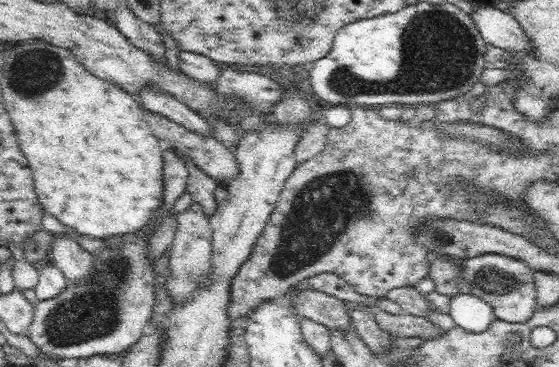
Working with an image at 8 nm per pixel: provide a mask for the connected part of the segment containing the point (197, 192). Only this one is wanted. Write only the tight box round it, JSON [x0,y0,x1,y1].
[185,158,219,216]

